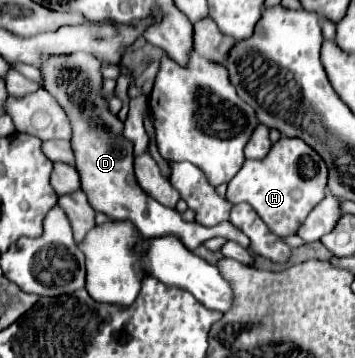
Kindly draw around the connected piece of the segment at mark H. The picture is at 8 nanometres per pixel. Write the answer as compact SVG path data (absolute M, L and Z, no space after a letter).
M282 137L272 145L270 153L256 161L246 159L242 169L228 183L226 199L230 203L248 203L260 215L260 219L278 237L296 235L308 213L326 197L328 167L324 159L302 139Z

